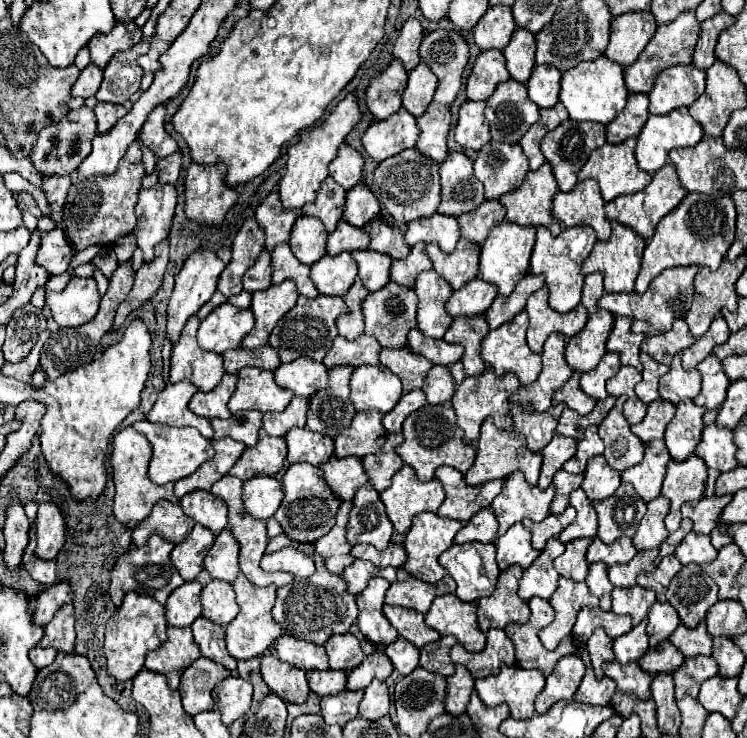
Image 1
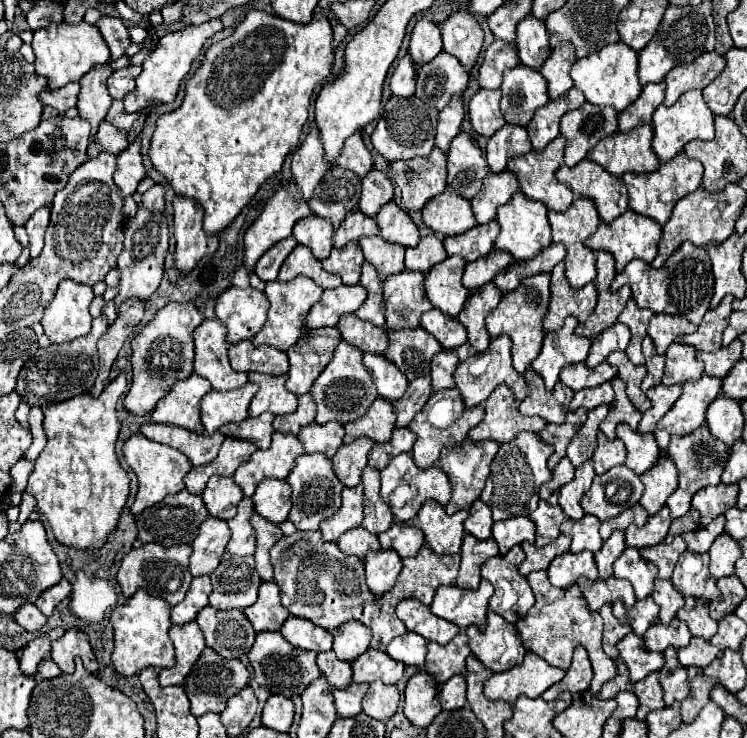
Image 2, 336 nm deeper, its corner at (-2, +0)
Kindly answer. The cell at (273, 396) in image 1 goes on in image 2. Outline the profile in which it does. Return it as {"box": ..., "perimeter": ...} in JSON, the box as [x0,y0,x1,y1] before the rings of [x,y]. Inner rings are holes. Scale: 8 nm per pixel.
{"box":[248,372,298,416],"perimeter":[[[260,372],[248,374],[250,382],[256,382],[260,386],[258,394],[254,396],[250,404],[250,416],[260,416],[262,412],[272,412],[276,416],[292,414],[296,412],[298,398],[296,394],[286,390],[286,376],[268,376]]]}

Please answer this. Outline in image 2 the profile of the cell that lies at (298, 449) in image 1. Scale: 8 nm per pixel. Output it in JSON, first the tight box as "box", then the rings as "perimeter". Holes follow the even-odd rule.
{"box":[298,420,344,458],"perimeter":[[[338,420],[328,424],[308,424],[298,434],[298,440],[306,448],[306,454],[322,452],[328,458],[336,454],[336,450],[342,444],[342,438],[344,438],[344,426]]]}

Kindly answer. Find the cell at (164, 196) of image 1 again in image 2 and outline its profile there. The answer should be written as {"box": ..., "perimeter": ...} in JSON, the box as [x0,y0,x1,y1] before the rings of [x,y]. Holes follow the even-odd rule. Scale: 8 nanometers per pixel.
{"box":[114,204,168,308],"perimeter":[[[138,204],[138,212],[132,220],[128,220],[126,230],[124,230],[126,238],[124,238],[124,248],[118,256],[118,272],[120,272],[120,290],[114,296],[114,304],[116,308],[130,298],[138,298],[138,300],[148,300],[154,290],[160,286],[162,280],[162,272],[164,272],[164,256],[168,250],[168,224],[162,212],[146,212],[140,204]]]}

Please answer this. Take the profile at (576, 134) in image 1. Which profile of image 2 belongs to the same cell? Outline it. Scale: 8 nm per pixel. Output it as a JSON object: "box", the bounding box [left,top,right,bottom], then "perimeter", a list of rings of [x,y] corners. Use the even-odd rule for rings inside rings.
{"box":[560,102,618,166],"perimeter":[[[584,102],[580,108],[566,112],[560,122],[560,132],[570,140],[564,162],[576,166],[600,142],[618,130],[618,112],[610,106],[594,106]]]}

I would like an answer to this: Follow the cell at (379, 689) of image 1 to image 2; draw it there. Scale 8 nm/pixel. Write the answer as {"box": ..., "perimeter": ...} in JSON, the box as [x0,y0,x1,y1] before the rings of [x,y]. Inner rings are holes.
{"box":[362,682,400,722],"perimeter":[[[372,682],[364,696],[362,708],[364,708],[364,714],[368,714],[370,718],[384,722],[394,716],[398,702],[400,702],[400,694],[398,694],[396,684]]]}

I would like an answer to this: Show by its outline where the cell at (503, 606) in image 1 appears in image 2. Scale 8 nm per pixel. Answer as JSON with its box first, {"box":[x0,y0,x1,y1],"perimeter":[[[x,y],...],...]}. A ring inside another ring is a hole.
{"box":[482,546,534,622],"perimeter":[[[514,546],[504,556],[494,556],[482,564],[482,578],[494,584],[494,596],[490,598],[490,610],[500,614],[506,622],[520,620],[534,604],[534,594],[526,578],[518,572],[524,560],[520,546]]]}

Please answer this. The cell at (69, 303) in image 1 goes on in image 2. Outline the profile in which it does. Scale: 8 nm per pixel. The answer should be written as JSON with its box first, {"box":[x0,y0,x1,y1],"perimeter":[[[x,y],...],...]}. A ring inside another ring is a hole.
{"box":[40,280,94,344],"perimeter":[[[62,280],[56,296],[44,312],[44,318],[40,320],[40,324],[44,326],[44,334],[52,344],[72,342],[90,332],[92,316],[88,312],[88,306],[92,298],[94,292],[90,286]]]}

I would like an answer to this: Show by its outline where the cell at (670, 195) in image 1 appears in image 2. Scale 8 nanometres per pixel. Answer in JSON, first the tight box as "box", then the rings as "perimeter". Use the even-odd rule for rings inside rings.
{"box":[624,152,702,224],"perimeter":[[[686,152],[676,154],[672,160],[664,162],[658,170],[654,172],[644,172],[644,174],[634,174],[634,172],[626,172],[624,184],[628,188],[628,196],[630,196],[630,208],[642,216],[648,216],[652,220],[656,220],[658,224],[666,224],[672,216],[672,208],[674,204],[686,196],[692,194],[694,190],[698,190],[700,180],[702,180],[702,164],[698,160],[692,160],[686,156]]]}

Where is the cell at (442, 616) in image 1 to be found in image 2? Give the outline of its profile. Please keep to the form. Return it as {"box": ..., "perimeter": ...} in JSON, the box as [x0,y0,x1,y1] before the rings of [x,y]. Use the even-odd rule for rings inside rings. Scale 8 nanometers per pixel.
{"box":[430,580,494,630],"perimeter":[[[482,580],[476,590],[464,590],[458,586],[440,586],[436,590],[434,602],[430,604],[430,610],[438,618],[454,622],[462,630],[470,624],[486,628],[488,600],[492,592],[494,586],[488,580]]]}

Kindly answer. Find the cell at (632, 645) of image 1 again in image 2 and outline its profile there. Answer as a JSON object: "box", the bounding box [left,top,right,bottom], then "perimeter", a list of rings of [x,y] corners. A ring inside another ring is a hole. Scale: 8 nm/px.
{"box":[612,596,658,636],"perimeter":[[[646,596],[644,600],[636,600],[636,604],[632,608],[626,608],[618,600],[612,608],[614,608],[614,614],[618,616],[618,620],[622,620],[624,624],[632,624],[632,630],[638,632],[640,636],[658,622],[658,606],[654,604],[652,596]]]}

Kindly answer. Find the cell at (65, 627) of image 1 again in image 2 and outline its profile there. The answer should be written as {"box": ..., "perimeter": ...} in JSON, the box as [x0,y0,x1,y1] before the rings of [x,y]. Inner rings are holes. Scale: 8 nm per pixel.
{"box":[52,630,98,674],"perimeter":[[[68,630],[62,638],[58,638],[54,642],[52,648],[52,660],[58,664],[58,668],[64,674],[72,674],[74,672],[74,658],[82,658],[84,668],[92,674],[98,672],[98,662],[96,656],[88,644],[88,636],[80,630]]]}

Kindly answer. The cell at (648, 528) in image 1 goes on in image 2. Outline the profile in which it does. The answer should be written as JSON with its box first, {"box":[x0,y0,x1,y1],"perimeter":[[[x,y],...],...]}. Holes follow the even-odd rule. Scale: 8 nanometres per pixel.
{"box":[640,452,678,514],"perimeter":[[[666,452],[660,454],[658,462],[640,476],[644,484],[644,492],[640,498],[640,504],[648,510],[648,514],[656,514],[666,500],[672,496],[672,492],[678,486],[678,470],[670,456]]]}

